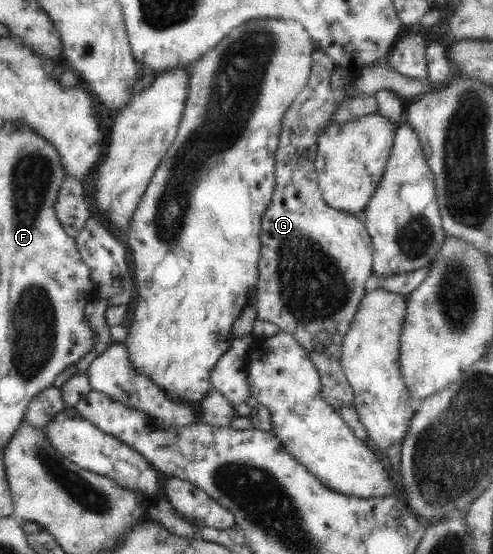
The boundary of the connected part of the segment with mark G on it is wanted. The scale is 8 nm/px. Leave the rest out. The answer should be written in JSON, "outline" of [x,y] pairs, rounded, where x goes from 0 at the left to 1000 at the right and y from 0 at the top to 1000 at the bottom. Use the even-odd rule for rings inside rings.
{"outline":[[[651,88],[637,94],[635,106],[633,130],[621,155],[604,166],[604,173],[570,217],[566,265],[558,278],[560,336],[550,370],[540,375],[529,401],[525,424],[531,451],[513,549],[523,563],[521,576],[558,585],[568,597],[590,603],[617,626],[623,643],[647,671],[653,718],[708,767],[714,780],[734,798],[742,798],[742,774],[728,760],[716,731],[716,704],[692,662],[692,628],[734,536],[740,534],[742,522],[748,522],[751,502],[757,496],[759,449],[736,394],[706,388],[661,370],[643,329],[641,242],[682,199],[684,164],[671,157],[671,134],[684,117]]]}

